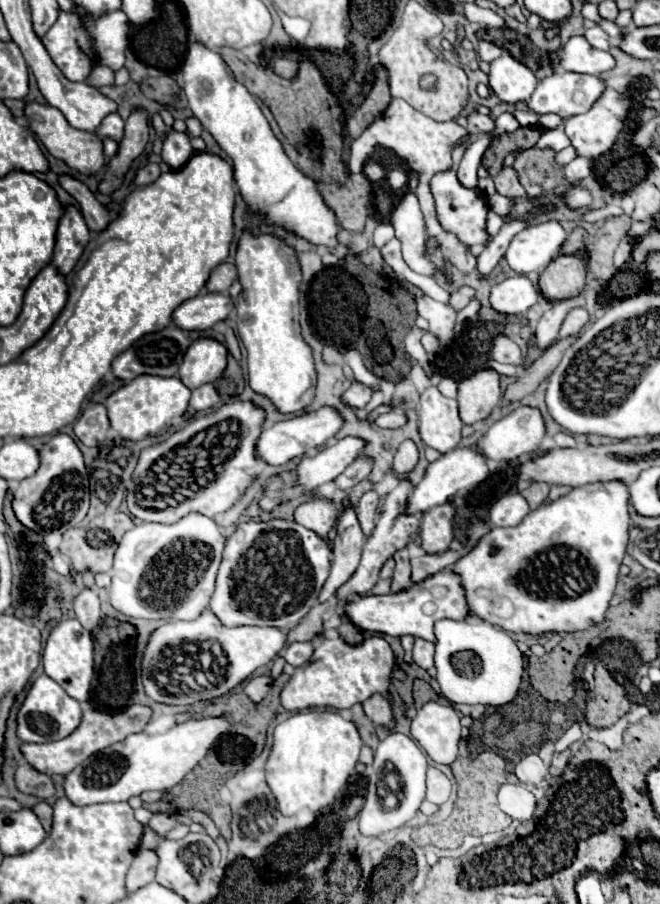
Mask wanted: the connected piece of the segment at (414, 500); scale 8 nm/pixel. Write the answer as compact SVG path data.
M474 446L454 448L446 454L442 454L436 462L432 462L428 466L426 476L414 488L414 494L408 498L408 512L422 514L422 512L428 512L432 506L450 502L456 496L464 496L464 494L472 492L480 482L484 482L490 474L492 472L488 468L488 460L486 460L486 456L482 456L482 452L478 452L478 448L474 448Z

